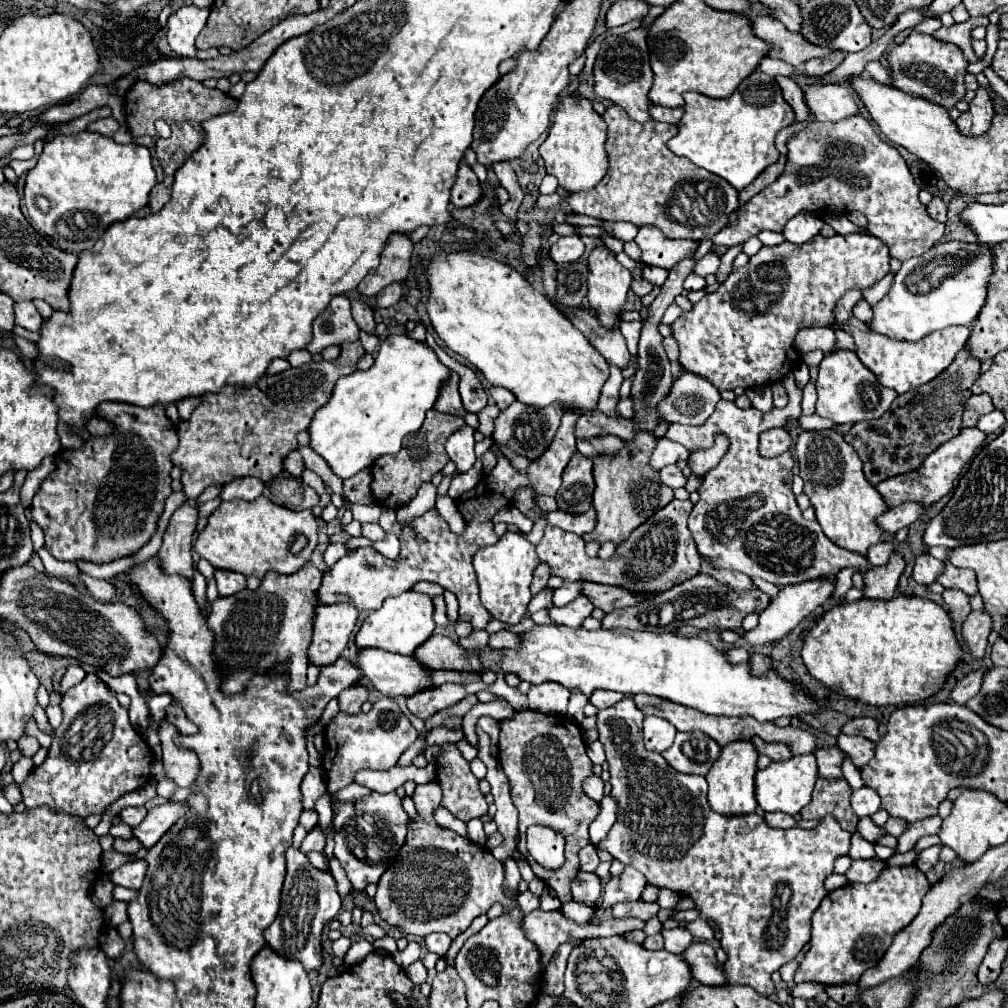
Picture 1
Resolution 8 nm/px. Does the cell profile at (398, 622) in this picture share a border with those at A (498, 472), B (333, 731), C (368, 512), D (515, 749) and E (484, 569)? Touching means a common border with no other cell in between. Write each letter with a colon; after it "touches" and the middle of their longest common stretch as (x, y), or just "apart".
A: touches (389, 596)
B: apart
C: apart
D: apart
E: apart

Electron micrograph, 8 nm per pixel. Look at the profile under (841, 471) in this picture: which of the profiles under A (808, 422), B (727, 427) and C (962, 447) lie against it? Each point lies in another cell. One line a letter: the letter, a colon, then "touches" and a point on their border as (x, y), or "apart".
A: touches (816, 429)
B: touches (833, 541)
C: touches (881, 497)

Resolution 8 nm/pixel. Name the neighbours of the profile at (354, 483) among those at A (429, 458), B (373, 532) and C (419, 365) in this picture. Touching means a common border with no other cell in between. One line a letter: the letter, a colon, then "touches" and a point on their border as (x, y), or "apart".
A: touches (370, 486)
B: apart
C: touches (357, 473)

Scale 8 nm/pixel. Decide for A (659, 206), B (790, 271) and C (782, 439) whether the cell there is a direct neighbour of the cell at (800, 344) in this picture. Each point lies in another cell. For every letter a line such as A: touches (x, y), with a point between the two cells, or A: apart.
A: apart
B: touches (800, 329)
C: apart

